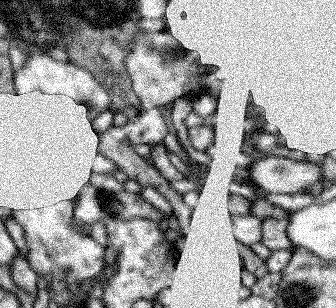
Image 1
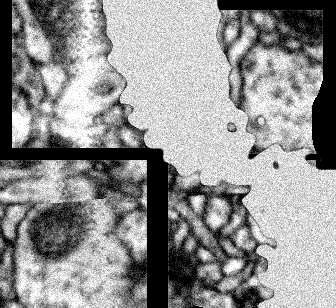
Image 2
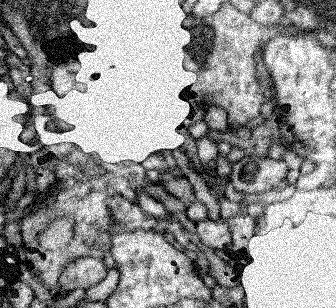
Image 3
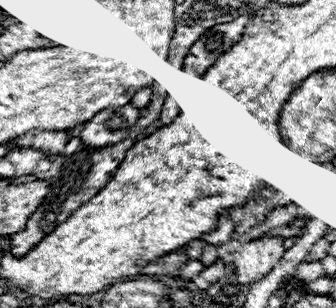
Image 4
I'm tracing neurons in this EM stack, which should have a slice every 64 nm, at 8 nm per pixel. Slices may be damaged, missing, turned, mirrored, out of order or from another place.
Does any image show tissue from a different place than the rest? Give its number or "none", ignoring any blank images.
4

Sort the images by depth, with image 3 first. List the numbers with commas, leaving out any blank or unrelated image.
3, 1, 2

